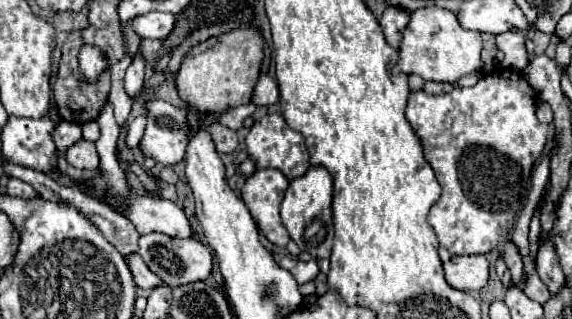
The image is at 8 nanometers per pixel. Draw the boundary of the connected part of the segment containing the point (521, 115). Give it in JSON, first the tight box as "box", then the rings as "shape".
{"box":[406,68,548,256],"shape":[[[500,68],[482,76],[476,86],[456,86],[450,94],[430,96],[424,90],[410,92],[406,118],[422,144],[426,162],[442,186],[442,196],[428,214],[428,224],[434,228],[440,244],[446,246],[452,256],[486,254],[494,250],[514,226],[514,216],[522,208],[532,166],[546,144],[548,126],[536,118],[536,92],[522,72]]]}

